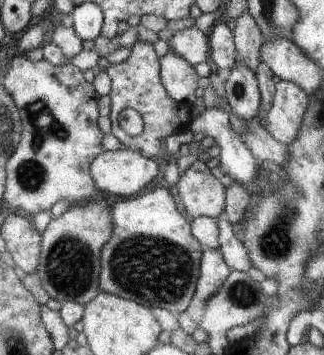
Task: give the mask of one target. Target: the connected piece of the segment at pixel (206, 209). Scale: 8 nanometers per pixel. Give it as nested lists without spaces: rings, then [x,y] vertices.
[[[201,159],[195,160],[185,174],[180,173],[177,187],[179,190],[178,202],[183,203],[185,206],[184,209],[194,218],[205,216],[218,220],[223,216],[226,187],[211,174],[211,170],[207,168],[205,161],[201,161]]]

